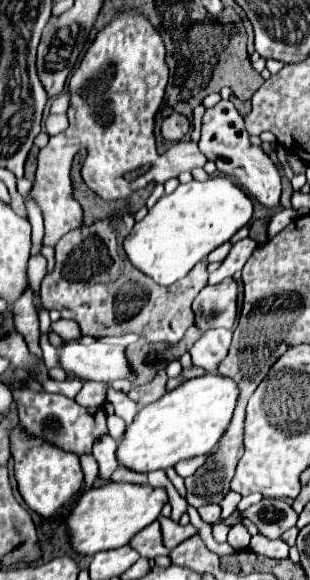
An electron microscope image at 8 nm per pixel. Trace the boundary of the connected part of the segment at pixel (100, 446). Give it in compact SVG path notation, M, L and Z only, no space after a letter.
M106 433L106 435L100 435L96 441L94 441L94 447L92 447L92 455L94 459L98 461L98 467L100 467L100 477L104 479L110 479L110 475L114 473L114 469L118 467L116 465L116 441Z

